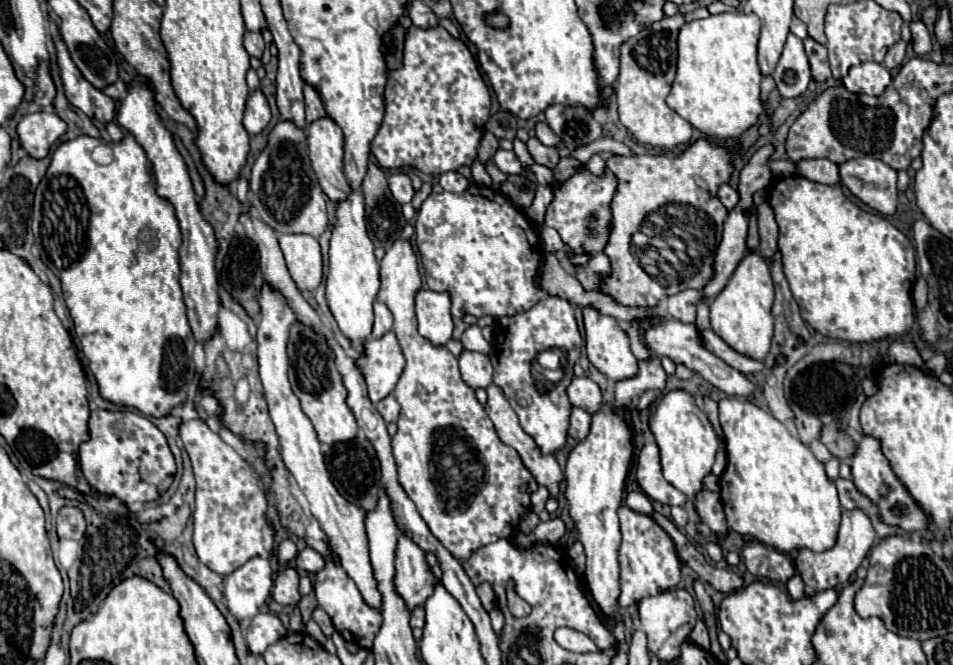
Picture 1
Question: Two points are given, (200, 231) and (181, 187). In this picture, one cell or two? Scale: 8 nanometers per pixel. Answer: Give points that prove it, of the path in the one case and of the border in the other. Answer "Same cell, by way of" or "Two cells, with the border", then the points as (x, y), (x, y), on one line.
Same cell, by way of (196, 231), (191, 210)

